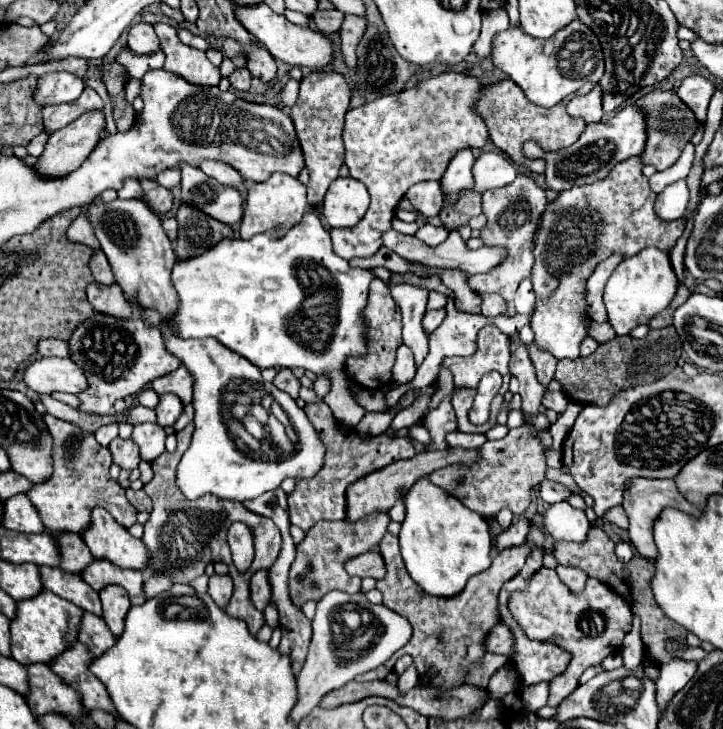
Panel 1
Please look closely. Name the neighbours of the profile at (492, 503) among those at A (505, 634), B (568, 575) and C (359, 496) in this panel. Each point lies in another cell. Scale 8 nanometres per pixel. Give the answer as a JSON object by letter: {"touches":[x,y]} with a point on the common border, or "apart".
{"A":"apart","B":"apart","C":{"touches":[455,463]}}

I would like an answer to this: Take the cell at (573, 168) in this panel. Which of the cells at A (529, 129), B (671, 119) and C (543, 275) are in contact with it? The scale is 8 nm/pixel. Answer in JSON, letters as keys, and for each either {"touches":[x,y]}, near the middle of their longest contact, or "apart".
{"A":{"touches":[571,143]},"B":{"touches":[645,127]},"C":{"touches":[603,177]}}

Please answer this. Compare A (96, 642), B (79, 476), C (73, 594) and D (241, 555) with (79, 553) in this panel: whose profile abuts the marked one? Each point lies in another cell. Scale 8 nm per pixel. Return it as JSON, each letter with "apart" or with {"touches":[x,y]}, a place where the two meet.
{"A":"apart","B":{"touches":[66,531]},"C":{"touches":[68,571]},"D":"apart"}

